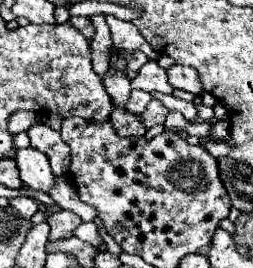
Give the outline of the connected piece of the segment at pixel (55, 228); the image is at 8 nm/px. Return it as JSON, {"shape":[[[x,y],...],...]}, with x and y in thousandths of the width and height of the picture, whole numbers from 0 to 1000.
{"shape":[[[221,787],[182,825],[198,840],[198,899],[277,884],[285,854],[300,854],[324,832],[324,817],[285,787]]]}

